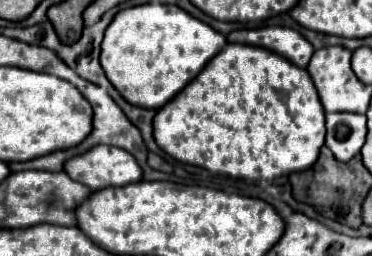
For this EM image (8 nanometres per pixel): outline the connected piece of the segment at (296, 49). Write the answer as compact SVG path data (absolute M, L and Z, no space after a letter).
M262 27L262 29L240 29L240 33L228 35L230 43L248 43L266 47L298 67L306 67L314 49L312 45L294 29L288 27Z

